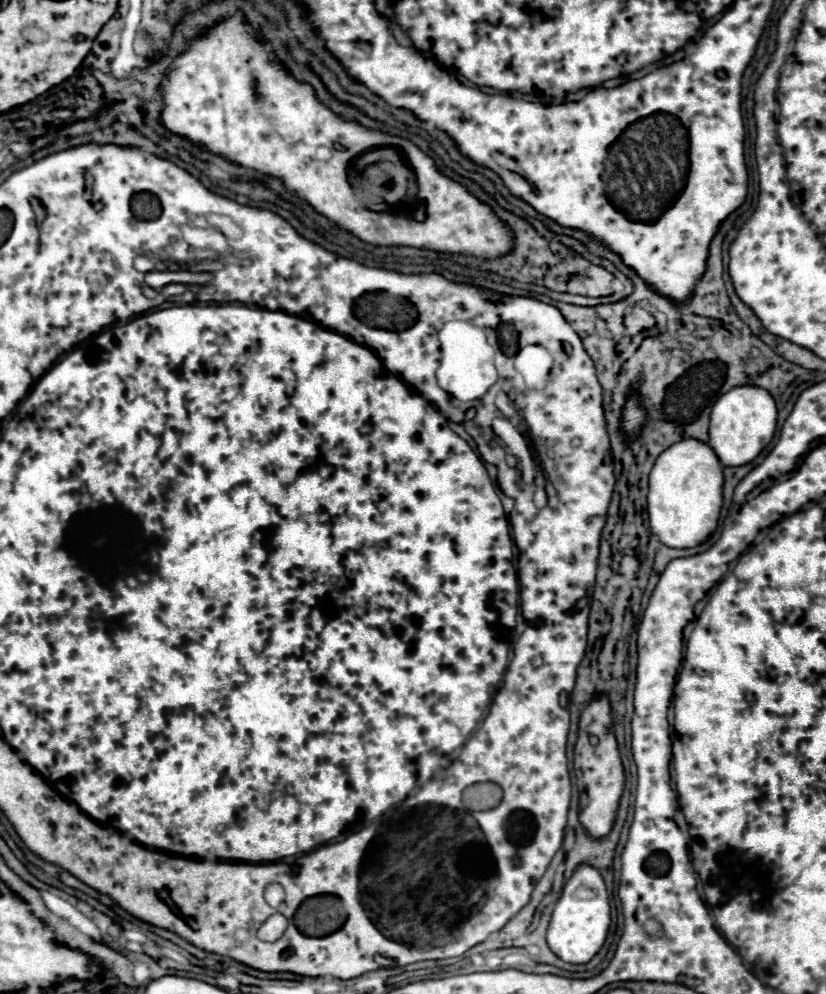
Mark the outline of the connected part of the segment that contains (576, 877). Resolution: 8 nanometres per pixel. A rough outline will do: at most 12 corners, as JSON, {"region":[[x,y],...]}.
{"region":[[580,863],[548,925],[548,947],[588,963],[610,927],[600,871]]}

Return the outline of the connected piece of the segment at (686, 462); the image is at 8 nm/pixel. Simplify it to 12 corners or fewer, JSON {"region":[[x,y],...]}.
{"region":[[696,439],[650,473],[648,517],[668,547],[696,547],[722,509],[722,465]]}

